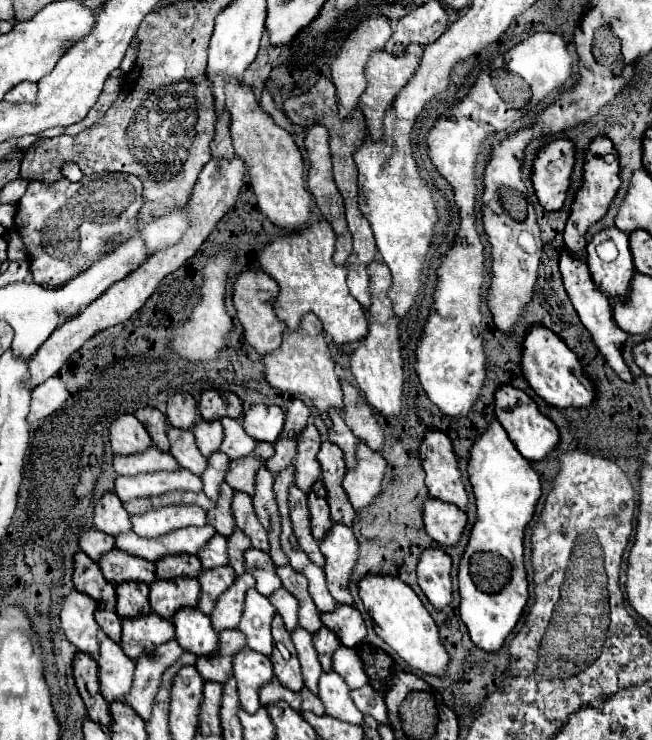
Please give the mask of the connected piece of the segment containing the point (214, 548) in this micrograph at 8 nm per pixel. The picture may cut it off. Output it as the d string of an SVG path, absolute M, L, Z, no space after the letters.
M216 534L198 554L200 562L204 568L212 570L212 568L220 568L220 566L228 566L228 540L220 534Z

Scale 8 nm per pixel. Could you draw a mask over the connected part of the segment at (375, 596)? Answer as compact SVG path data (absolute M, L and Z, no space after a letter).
M366 576L358 584L360 598L364 602L366 612L374 620L374 632L400 656L404 658L414 670L420 670L430 676L446 676L450 656L440 640L438 628L416 596L416 592L404 584L400 578L392 576Z

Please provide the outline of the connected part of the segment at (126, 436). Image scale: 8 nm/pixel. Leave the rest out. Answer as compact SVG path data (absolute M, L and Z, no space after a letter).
M124 414L110 426L110 444L116 456L134 456L152 448L152 438L136 416Z

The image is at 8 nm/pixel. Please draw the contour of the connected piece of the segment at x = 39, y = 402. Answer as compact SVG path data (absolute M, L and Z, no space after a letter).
M52 376L46 382L38 384L32 390L32 404L30 404L28 422L34 422L34 420L54 414L56 410L60 410L64 406L68 396L70 396L68 386L64 384L64 380L60 376Z

